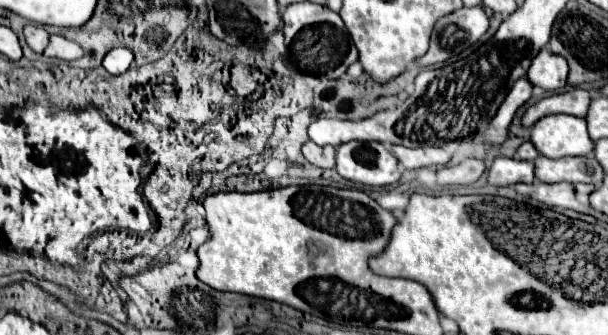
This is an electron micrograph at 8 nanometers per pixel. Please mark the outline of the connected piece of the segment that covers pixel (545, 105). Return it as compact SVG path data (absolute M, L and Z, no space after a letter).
M572 88L568 92L562 94L554 94L548 96L540 102L536 102L534 106L530 106L526 110L526 114L522 116L522 124L524 126L532 126L536 124L540 118L550 116L550 114L572 114L572 116L586 116L588 108L592 102L592 92L584 90L584 88Z

